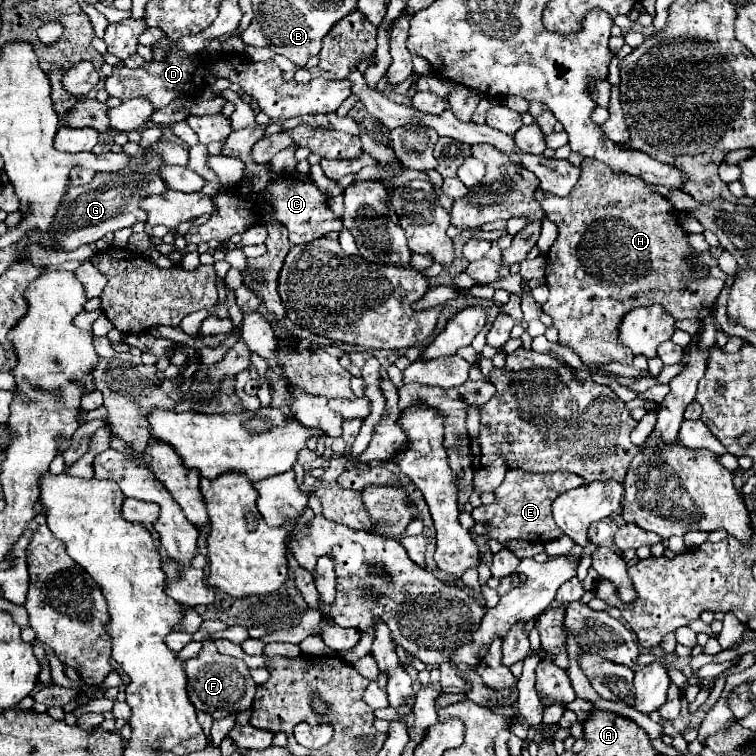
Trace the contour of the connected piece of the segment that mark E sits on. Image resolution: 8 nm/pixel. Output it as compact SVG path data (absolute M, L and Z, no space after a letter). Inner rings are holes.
M510 469L502 481L502 485L494 491L496 501L486 505L480 505L472 511L472 517L476 523L488 523L490 533L488 537L498 539L500 543L506 543L508 539L526 539L534 543L546 543L552 539L558 539L562 535L562 529L554 523L552 517L552 501L562 495L568 489L584 485L582 477L576 473L526 473L522 469Z

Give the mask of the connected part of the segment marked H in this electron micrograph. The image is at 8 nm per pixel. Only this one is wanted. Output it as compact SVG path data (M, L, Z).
M586 159L580 169L582 175L578 185L574 185L568 197L560 199L550 193L536 191L536 199L546 217L558 227L558 239L550 247L546 259L546 285L550 289L550 297L542 305L542 311L552 317L558 329L558 341L574 349L590 369L610 361L630 365L634 355L624 345L618 345L618 321L622 321L626 311L660 303L668 313L674 313L676 319L682 319L682 315L704 319L710 315L710 309L726 283L726 273L720 271L718 261L705 251L700 252L698 261L706 265L710 275L704 281L691 274L686 257L690 251L688 234L679 223L679 213L670 201L666 201L660 193L654 193L646 181L628 173L612 171L608 165L594 159Z

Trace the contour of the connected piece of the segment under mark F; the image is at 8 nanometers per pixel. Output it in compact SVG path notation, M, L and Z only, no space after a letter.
M210 635L204 637L202 651L194 659L186 661L184 671L188 675L188 697L196 709L212 715L214 719L222 719L230 715L232 711L250 709L254 691L256 691L256 683L250 677L246 663L242 659L220 655Z

